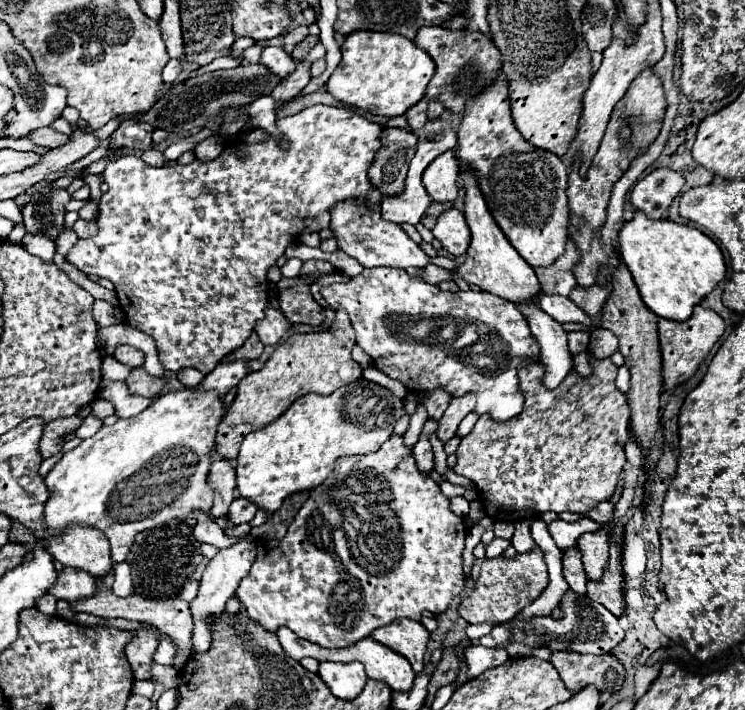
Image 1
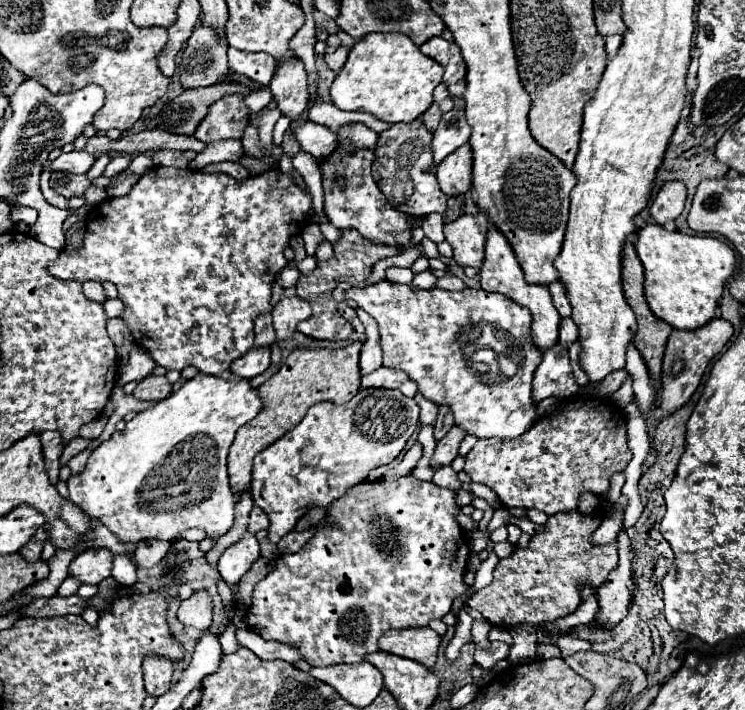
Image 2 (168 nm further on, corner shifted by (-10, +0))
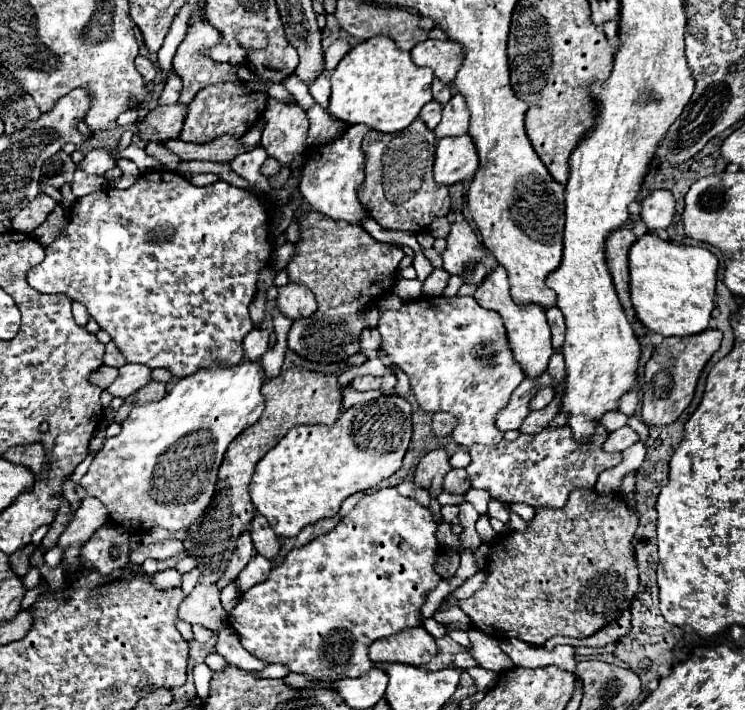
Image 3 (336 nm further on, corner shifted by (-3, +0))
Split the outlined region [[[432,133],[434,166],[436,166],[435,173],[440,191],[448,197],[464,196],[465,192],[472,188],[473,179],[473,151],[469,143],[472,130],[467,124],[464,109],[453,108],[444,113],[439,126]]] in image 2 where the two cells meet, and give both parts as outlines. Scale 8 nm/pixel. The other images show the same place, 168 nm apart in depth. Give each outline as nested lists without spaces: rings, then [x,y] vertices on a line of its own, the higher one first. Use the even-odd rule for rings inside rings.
[[[452,109],[444,113],[435,128],[432,139],[432,150],[434,156],[434,166],[442,163],[455,149],[468,143],[471,137],[471,126],[467,124],[464,109]]]
[[[464,143],[436,165],[436,179],[440,191],[448,197],[464,196],[472,188],[473,151],[471,144]]]

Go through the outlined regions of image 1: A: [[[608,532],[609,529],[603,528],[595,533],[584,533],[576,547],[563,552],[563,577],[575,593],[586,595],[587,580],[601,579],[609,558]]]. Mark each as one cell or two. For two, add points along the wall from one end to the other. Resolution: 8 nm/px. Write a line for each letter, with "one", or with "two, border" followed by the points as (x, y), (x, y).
A: two, border (576, 546), (581, 554), (581, 566), (585, 571), (587, 579)

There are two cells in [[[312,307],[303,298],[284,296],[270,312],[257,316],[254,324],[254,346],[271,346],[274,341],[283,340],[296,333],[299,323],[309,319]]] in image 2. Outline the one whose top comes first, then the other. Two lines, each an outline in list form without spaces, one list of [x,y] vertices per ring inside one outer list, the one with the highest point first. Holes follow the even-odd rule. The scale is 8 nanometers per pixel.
[[[292,295],[284,296],[271,310],[277,340],[283,340],[296,333],[299,323],[309,319],[312,307],[303,298]]]
[[[272,312],[259,314],[254,324],[254,346],[271,346],[275,340]]]

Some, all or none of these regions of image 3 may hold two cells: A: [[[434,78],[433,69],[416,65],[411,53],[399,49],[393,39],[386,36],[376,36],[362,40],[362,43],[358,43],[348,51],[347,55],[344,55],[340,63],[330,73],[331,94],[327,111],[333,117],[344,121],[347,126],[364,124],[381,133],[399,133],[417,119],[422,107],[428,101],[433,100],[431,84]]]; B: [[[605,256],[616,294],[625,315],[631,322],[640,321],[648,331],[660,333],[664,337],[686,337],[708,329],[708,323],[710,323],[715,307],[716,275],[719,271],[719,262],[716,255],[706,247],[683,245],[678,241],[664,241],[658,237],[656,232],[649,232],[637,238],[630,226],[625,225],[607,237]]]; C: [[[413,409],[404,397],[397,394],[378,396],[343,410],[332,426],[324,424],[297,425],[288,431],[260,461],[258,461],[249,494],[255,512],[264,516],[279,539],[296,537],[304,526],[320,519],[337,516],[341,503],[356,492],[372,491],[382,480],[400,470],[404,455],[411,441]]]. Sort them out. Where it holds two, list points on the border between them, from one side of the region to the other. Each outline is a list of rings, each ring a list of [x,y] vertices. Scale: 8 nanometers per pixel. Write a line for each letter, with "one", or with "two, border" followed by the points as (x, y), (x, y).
A: one
B: two, border (637, 238), (628, 252), (628, 270), (629, 296), (639, 320)
C: one

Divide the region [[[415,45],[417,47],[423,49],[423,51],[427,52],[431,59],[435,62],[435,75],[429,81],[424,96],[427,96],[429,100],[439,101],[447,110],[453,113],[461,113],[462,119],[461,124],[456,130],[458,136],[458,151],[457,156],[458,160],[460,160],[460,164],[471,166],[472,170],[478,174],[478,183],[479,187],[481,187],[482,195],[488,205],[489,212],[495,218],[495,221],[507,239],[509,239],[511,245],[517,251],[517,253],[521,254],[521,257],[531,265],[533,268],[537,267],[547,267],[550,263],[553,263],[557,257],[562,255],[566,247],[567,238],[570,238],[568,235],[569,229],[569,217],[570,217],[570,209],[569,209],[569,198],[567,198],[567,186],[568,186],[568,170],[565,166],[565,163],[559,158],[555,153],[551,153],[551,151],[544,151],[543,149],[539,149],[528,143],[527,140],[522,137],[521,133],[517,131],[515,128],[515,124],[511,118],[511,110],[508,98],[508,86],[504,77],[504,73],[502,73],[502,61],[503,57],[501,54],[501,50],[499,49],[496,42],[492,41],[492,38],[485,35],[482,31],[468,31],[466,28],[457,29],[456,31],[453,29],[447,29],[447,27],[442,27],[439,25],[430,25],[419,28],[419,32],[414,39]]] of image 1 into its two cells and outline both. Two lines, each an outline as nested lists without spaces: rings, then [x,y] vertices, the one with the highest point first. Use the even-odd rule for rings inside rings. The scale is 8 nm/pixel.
[[[430,25],[419,28],[414,42],[430,55],[436,67],[435,75],[429,81],[424,96],[429,100],[439,101],[453,113],[463,114],[466,103],[494,85],[502,72],[501,50],[496,42],[482,31],[468,31],[465,27],[455,31],[439,25]]]
[[[500,72],[495,84],[466,103],[458,136],[457,156],[460,164],[471,166],[478,174],[478,183],[488,205],[489,212],[511,245],[533,268],[547,267],[562,255],[566,247],[569,229],[569,198],[567,198],[568,170],[555,153],[544,151],[528,143],[515,128],[511,118],[508,86],[504,73]]]

